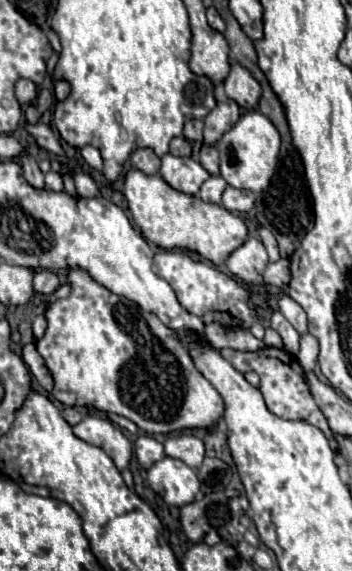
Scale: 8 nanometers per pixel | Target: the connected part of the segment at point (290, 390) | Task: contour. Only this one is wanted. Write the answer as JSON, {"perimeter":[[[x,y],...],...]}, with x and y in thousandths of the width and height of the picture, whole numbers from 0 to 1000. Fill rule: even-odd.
{"perimeter":[[[636,609],[631,620],[642,630],[665,634],[665,644],[676,651],[727,651],[739,658],[739,687],[773,725],[813,732],[813,736],[869,736],[869,739],[903,746],[932,764],[943,785],[955,785],[955,774],[943,771],[943,753],[938,753],[926,732],[915,729],[903,708],[892,708],[892,697],[881,694],[875,673],[864,665],[864,648],[847,637],[835,620],[818,620],[813,613],[790,613],[790,609],[750,609],[733,616],[676,616],[676,613]]]}

